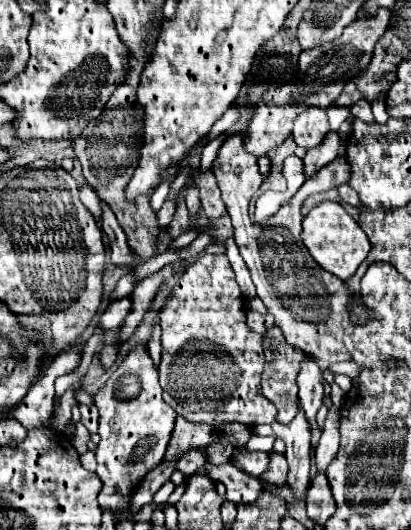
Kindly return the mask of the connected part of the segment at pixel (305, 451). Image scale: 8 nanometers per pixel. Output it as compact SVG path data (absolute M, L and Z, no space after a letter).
M298 411L296 419L288 425L270 423L270 425L256 425L252 427L254 435L276 435L286 443L286 459L288 459L288 485L294 493L294 499L304 499L304 491L310 485L310 429L308 421Z

